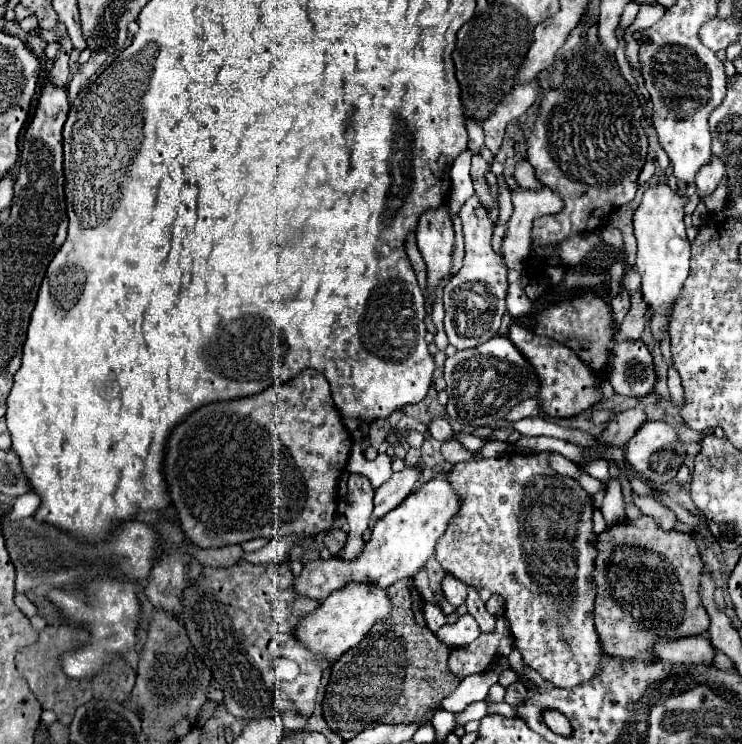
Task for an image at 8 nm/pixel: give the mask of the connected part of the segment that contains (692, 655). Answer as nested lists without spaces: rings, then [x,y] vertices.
[[[689,636],[685,640],[659,640],[657,654],[671,664],[713,664],[715,646],[707,636]]]

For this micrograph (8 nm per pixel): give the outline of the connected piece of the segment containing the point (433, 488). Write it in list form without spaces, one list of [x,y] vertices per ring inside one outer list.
[[[439,472],[433,480],[409,494],[403,504],[377,520],[371,532],[371,540],[365,542],[363,554],[353,560],[353,564],[345,564],[335,558],[307,562],[301,576],[295,578],[293,588],[295,592],[323,602],[331,592],[343,588],[347,582],[369,582],[381,588],[389,588],[401,578],[413,578],[427,564],[427,560],[435,556],[437,540],[443,536],[449,520],[459,514],[459,508],[461,498],[457,492],[453,492],[449,474]]]

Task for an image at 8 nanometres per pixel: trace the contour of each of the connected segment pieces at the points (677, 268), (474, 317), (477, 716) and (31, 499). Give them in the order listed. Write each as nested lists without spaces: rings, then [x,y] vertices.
[[[657,184],[647,188],[639,208],[635,210],[633,224],[635,224],[635,238],[637,238],[637,262],[635,270],[641,274],[641,290],[643,300],[651,308],[651,334],[655,340],[663,340],[669,332],[671,316],[675,300],[681,294],[681,288],[689,274],[689,256],[691,244],[685,234],[683,224],[683,206],[687,198],[675,194],[667,184]]]
[[[471,196],[463,204],[459,218],[463,222],[463,238],[465,238],[465,256],[461,270],[449,280],[443,288],[443,304],[445,304],[445,332],[449,342],[457,350],[475,348],[485,340],[497,336],[503,314],[507,312],[505,296],[507,296],[507,266],[503,258],[491,248],[493,236],[493,220],[489,212],[481,206],[481,202]]]
[[[485,700],[469,704],[461,714],[457,714],[457,726],[465,726],[469,720],[481,720],[489,714],[489,706]]]
[[[27,492],[19,498],[15,498],[15,504],[13,504],[13,510],[9,512],[9,520],[21,520],[25,516],[31,516],[35,512],[35,506],[39,506],[39,496],[33,494],[33,492]]]

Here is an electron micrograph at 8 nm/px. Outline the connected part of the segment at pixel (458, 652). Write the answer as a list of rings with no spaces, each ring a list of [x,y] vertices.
[[[497,618],[495,628],[491,632],[483,632],[477,640],[463,648],[453,648],[449,654],[449,672],[455,674],[459,680],[471,674],[483,674],[491,670],[493,664],[499,662],[499,644],[507,638],[507,620]]]

